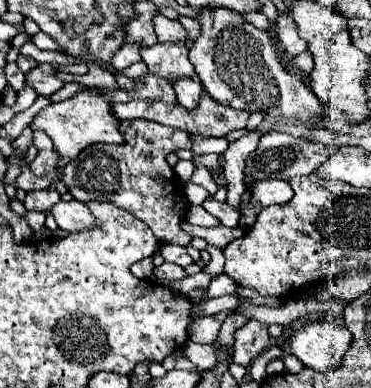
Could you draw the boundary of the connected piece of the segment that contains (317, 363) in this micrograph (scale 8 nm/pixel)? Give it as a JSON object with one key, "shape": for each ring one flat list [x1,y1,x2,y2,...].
{"shape":[[318,321,300,327,292,339,292,353,314,371,332,371,352,345,352,333,336,321]]}

